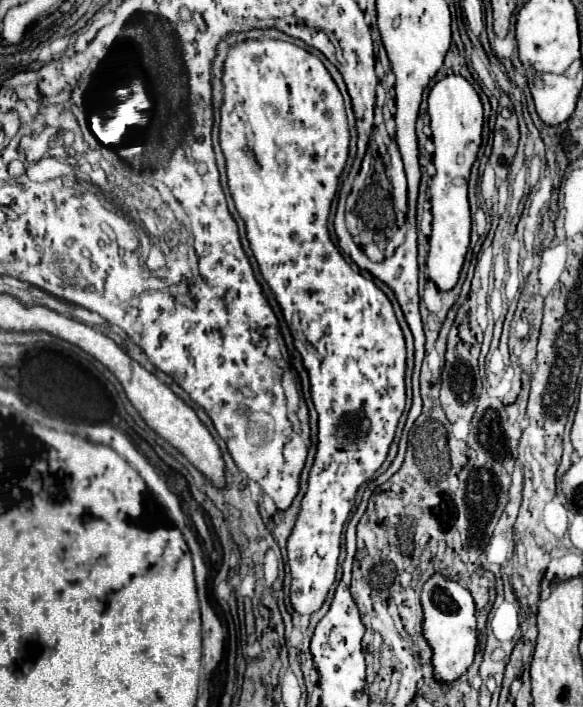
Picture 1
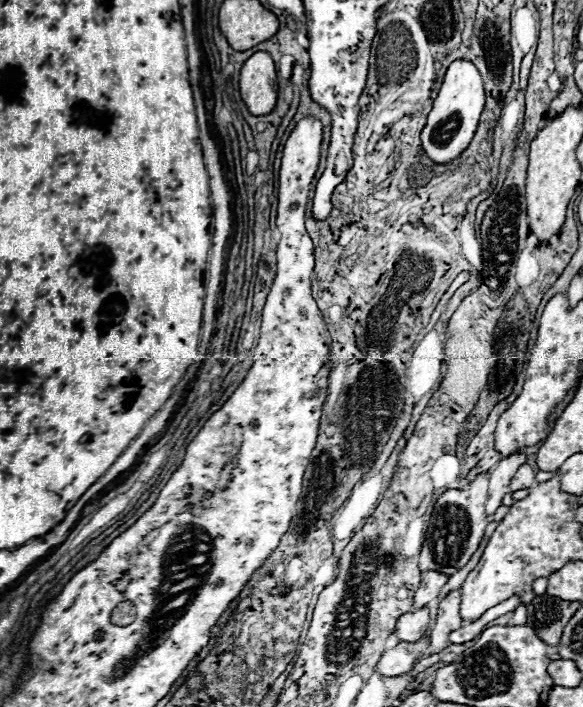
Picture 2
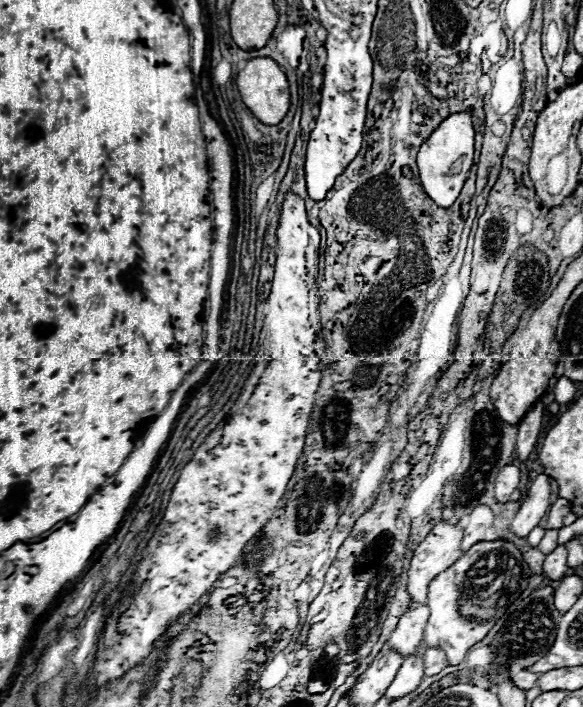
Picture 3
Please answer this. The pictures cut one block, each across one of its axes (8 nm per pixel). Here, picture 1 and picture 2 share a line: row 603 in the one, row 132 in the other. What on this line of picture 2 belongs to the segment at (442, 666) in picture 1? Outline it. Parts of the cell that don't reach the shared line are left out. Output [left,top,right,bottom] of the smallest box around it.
[422,60,484,164]

